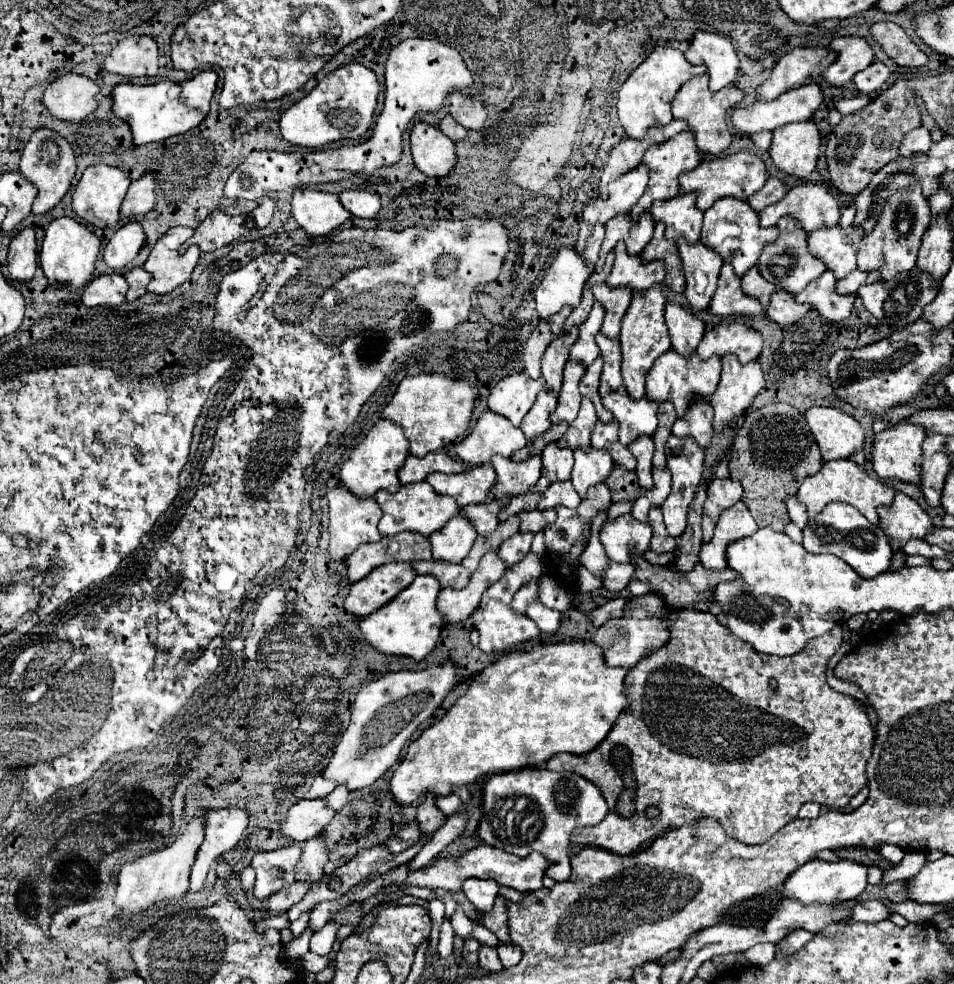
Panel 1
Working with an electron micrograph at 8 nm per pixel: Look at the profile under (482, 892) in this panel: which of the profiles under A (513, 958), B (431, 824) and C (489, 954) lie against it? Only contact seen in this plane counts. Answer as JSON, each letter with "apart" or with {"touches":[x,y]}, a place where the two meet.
{"A":"apart","B":"apart","C":"apart"}

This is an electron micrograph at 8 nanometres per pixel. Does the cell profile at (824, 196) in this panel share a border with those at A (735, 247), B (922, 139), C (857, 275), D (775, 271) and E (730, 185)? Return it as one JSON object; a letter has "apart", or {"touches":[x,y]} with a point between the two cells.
{"A":{"touches":[762,225]},"B":"apart","C":"apart","D":{"touches":[795,219]},"E":"apart"}

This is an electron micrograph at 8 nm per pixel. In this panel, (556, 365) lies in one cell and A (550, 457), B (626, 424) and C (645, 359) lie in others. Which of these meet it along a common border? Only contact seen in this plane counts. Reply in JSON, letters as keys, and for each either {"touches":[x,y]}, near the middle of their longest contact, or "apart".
{"A":"apart","B":"apart","C":"apart"}

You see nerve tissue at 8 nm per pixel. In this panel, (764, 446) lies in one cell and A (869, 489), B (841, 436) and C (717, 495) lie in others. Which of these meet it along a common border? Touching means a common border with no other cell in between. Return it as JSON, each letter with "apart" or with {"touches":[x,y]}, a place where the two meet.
{"A":{"touches":[809,476]},"B":{"touches":[813,436]},"C":{"touches":[740,484]}}

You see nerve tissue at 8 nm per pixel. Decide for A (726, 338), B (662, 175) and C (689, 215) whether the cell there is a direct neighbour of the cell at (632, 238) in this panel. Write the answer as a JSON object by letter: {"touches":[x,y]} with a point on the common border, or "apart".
{"A":"apart","B":{"touches":[639,215]},"C":{"touches":[652,215]}}

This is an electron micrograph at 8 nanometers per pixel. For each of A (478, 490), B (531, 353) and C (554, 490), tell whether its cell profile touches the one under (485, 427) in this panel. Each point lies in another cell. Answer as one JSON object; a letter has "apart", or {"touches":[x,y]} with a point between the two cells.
{"A":{"touches":[481,464]},"B":"apart","C":"apart"}

